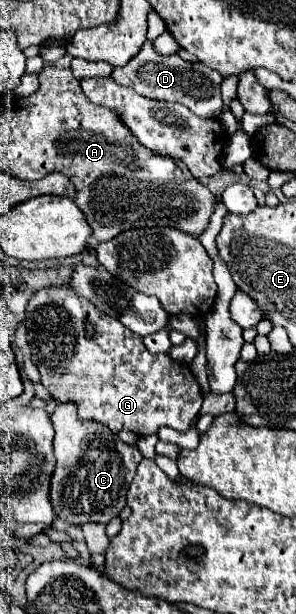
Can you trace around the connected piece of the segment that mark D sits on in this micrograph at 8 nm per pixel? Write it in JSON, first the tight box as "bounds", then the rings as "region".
{"bounds":[112,40,224,118],"region":[[[148,40],[142,50],[126,64],[112,70],[112,80],[120,86],[128,86],[138,94],[154,100],[168,100],[188,106],[194,114],[202,118],[218,118],[222,112],[222,94],[220,86],[224,76],[200,62],[186,62],[178,54],[162,56],[154,50],[152,40]]]}

